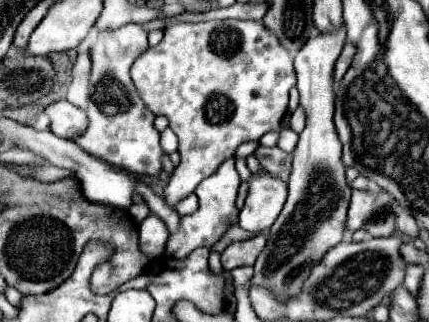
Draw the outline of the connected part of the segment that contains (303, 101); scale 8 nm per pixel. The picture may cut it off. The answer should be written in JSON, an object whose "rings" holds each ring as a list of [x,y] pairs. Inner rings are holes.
{"rings":[[[344,27],[334,33],[320,33],[306,41],[296,53],[294,67],[298,75],[300,105],[306,111],[306,127],[294,149],[292,173],[288,179],[288,201],[272,225],[272,235],[256,259],[252,285],[262,285],[278,297],[298,295],[312,267],[322,259],[326,249],[338,245],[346,231],[346,213],[352,189],[344,177],[342,143],[334,127],[334,63],[344,47]]]}

